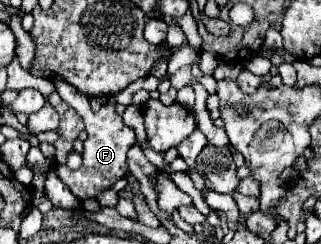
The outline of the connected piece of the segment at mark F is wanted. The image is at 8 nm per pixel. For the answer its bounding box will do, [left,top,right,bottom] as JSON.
[54,77,136,199]

